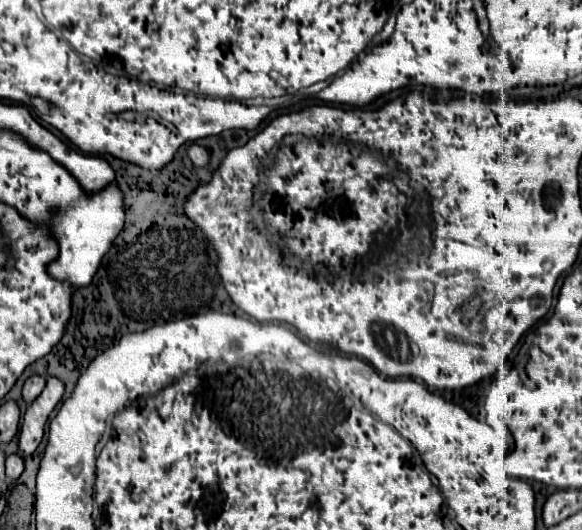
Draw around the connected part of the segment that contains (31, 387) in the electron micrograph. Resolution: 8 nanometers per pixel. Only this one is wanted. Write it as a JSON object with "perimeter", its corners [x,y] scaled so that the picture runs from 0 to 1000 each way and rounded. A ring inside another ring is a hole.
{"perimeter":[[[57,708],[43,719],[40,726],[40,757],[43,760],[53,760],[64,753],[64,745],[74,738],[74,726],[77,726],[77,711],[67,711],[67,708]]]}

